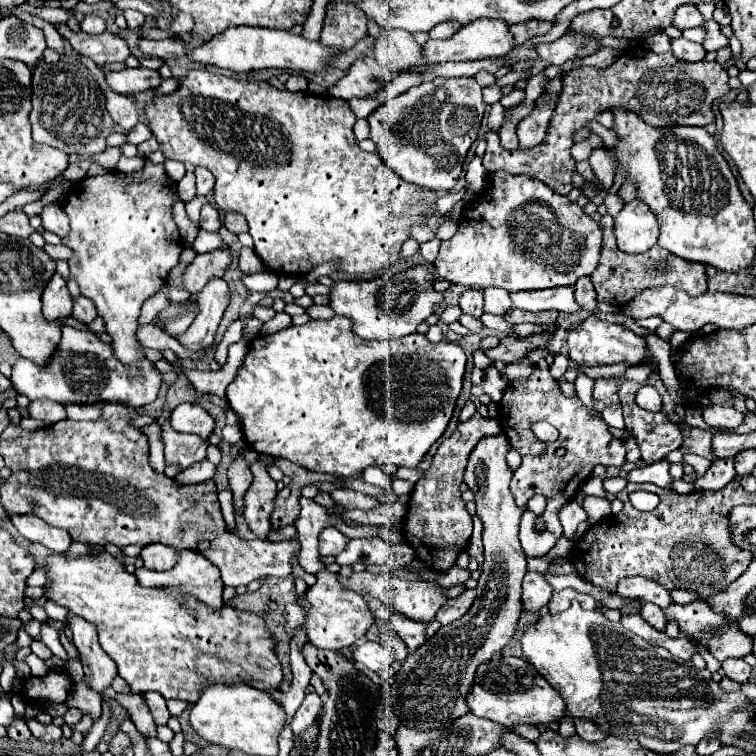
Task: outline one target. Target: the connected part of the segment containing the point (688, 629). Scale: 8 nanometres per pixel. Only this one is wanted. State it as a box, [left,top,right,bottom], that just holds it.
[665,600,753,662]

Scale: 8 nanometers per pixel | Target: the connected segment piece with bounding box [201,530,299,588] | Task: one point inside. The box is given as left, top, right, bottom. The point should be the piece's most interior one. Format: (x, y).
(240, 560)

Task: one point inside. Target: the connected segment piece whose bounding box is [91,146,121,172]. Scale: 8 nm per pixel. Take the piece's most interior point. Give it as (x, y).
(109, 158)

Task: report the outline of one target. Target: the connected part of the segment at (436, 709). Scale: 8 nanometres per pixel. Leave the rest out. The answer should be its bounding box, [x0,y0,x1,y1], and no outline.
[391,436,527,728]

